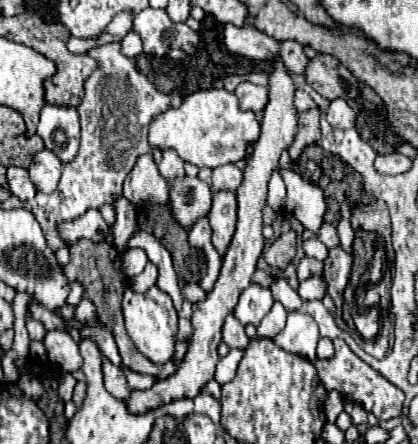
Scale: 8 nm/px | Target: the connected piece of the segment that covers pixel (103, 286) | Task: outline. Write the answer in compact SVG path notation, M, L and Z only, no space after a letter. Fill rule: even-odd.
M79 240L75 246L69 248L71 252L71 260L67 266L63 266L63 274L69 282L79 282L83 286L83 298L91 300L95 304L95 312L97 312L97 320L107 326L107 330L111 330L117 348L119 348L119 356L123 360L123 366L133 370L133 372L141 372L141 374L153 374L157 378L167 378L169 374L173 374L173 370L177 370L175 362L167 362L167 364L153 364L151 360L147 360L131 342L131 338L125 332L123 326L123 318L121 318L121 294L125 292L127 278L123 276L121 270L121 254L117 250L113 250L111 246L105 244L95 244L89 240Z

